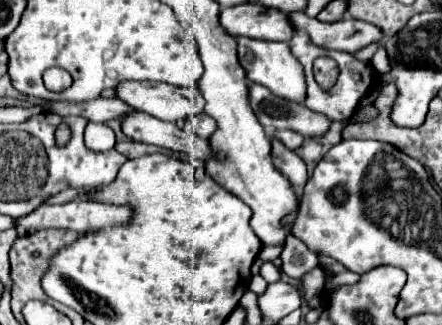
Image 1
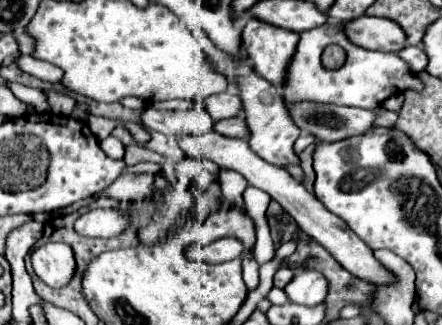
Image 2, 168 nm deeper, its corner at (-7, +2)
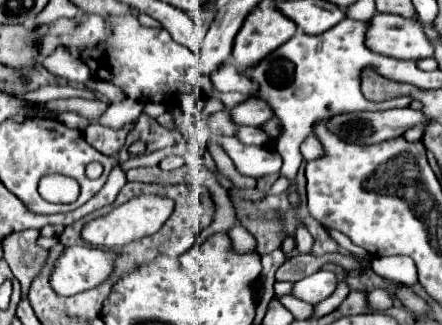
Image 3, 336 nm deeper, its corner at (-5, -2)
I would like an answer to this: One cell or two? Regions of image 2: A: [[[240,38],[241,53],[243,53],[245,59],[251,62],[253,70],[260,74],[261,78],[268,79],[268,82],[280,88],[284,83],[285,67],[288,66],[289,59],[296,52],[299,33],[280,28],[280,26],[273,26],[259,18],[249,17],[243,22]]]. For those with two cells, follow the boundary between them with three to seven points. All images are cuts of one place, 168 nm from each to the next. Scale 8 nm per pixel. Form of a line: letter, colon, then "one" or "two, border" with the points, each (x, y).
A: one

